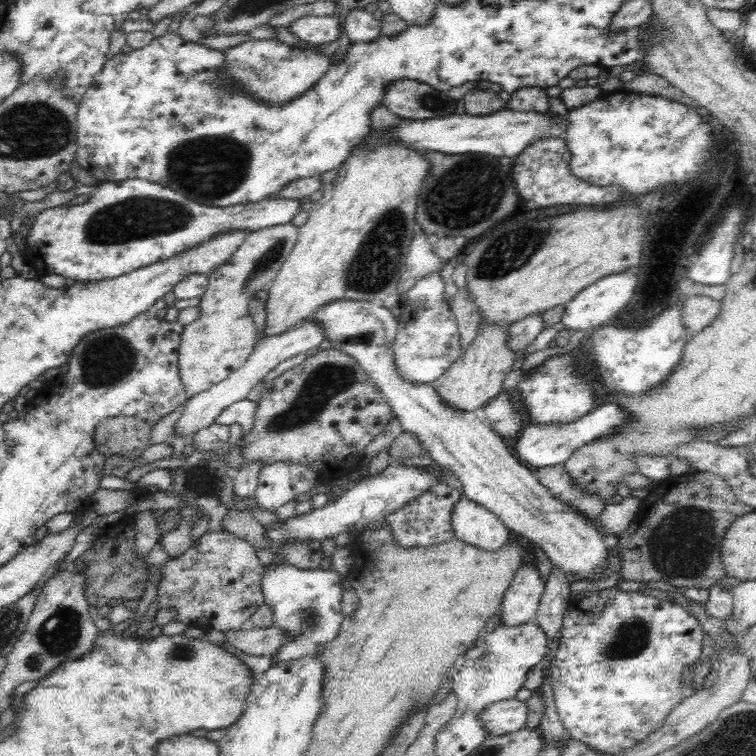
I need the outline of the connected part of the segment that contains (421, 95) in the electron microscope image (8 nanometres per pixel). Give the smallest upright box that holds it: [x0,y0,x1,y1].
[380,78,456,120]

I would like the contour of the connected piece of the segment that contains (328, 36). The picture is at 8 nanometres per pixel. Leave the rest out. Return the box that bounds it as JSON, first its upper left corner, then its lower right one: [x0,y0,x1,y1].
[286,16,340,44]

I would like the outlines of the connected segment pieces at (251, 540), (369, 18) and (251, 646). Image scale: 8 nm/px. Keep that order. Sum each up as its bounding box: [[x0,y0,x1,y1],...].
[[222,509,270,550],[342,9,381,43],[226,626,284,657]]

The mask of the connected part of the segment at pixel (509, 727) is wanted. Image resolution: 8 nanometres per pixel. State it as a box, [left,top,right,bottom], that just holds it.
[476,698,526,736]

